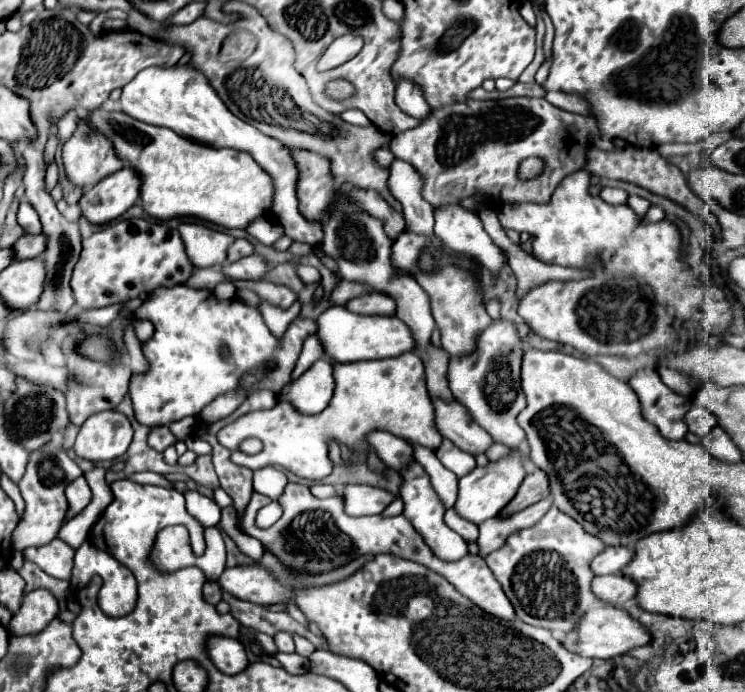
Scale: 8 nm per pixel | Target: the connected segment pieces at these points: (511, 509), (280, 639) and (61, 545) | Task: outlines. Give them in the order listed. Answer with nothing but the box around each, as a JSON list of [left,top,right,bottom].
[[497,470,549,516],[275,632,295,654],[23,538,75,582]]

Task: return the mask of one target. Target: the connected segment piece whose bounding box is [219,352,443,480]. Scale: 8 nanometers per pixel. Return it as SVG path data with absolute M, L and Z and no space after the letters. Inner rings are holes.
M415 352L401 354L399 358L333 366L335 394L321 414L299 414L289 402L282 401L275 404L275 408L249 412L231 426L225 426L219 432L219 442L231 450L231 462L251 470L279 464L299 478L323 480L333 470L333 462L329 460L329 442L343 444L351 452L363 452L367 456L367 466L379 474L385 470L385 462L367 442L369 432L383 430L429 450L437 450L441 446L443 436L435 430L435 408L425 388L423 362ZM247 438L259 438L263 442L263 450L259 454L241 452L239 444Z

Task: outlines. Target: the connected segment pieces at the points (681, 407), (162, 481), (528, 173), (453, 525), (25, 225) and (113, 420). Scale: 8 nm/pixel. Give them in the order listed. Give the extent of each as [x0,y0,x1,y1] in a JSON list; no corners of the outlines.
[[629,370,691,440],[128,472,173,488],[519,158,543,178],[445,508,479,544],[17,200,41,234],[73,410,133,462]]

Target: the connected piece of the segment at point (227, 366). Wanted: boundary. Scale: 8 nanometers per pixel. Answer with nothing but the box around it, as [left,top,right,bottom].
[129,286,317,428]

